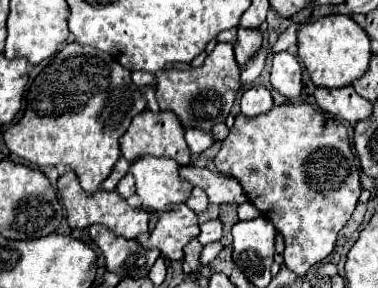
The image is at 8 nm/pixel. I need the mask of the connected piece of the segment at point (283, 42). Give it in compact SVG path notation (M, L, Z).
M293 23L279 39L277 39L277 43L275 45L271 45L271 49L273 49L273 53L277 53L277 51L289 51L289 49L295 49L295 43L297 43L297 37L295 37L295 31L297 31L297 27L299 27L299 23Z

